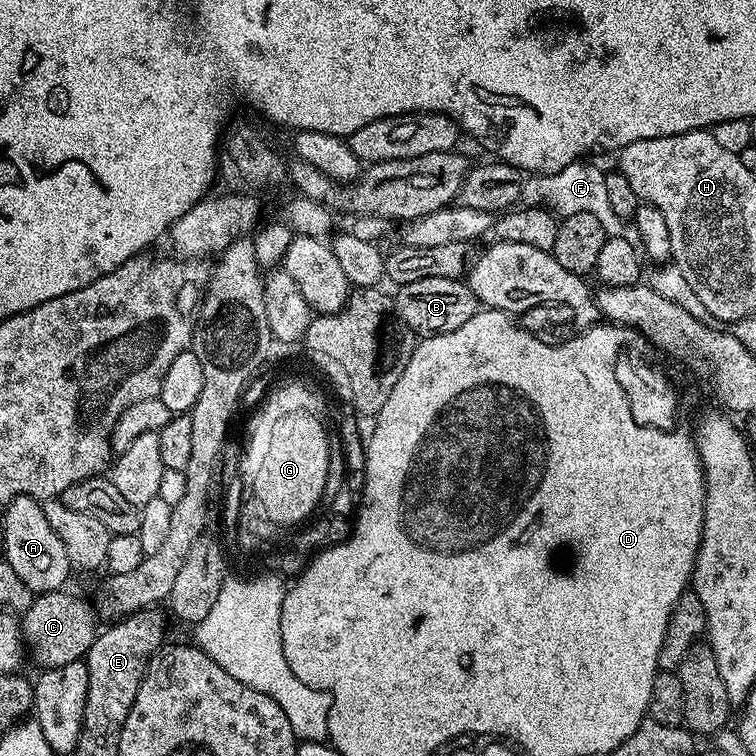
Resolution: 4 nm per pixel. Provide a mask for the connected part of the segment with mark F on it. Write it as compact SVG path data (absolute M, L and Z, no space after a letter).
M579 160L563 167L562 170L529 175L523 184L521 201L528 206L547 206L555 215L566 217L570 214L593 214L601 222L607 237L622 236L635 248L640 248L640 235L633 221L617 214L607 193L607 173L590 160Z

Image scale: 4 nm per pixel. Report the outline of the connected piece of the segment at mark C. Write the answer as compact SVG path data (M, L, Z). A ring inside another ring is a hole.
M68 591L33 595L30 610L26 610L19 617L27 651L31 659L33 656L40 663L41 669L66 666L66 662L84 660L98 635L95 610L82 597Z

